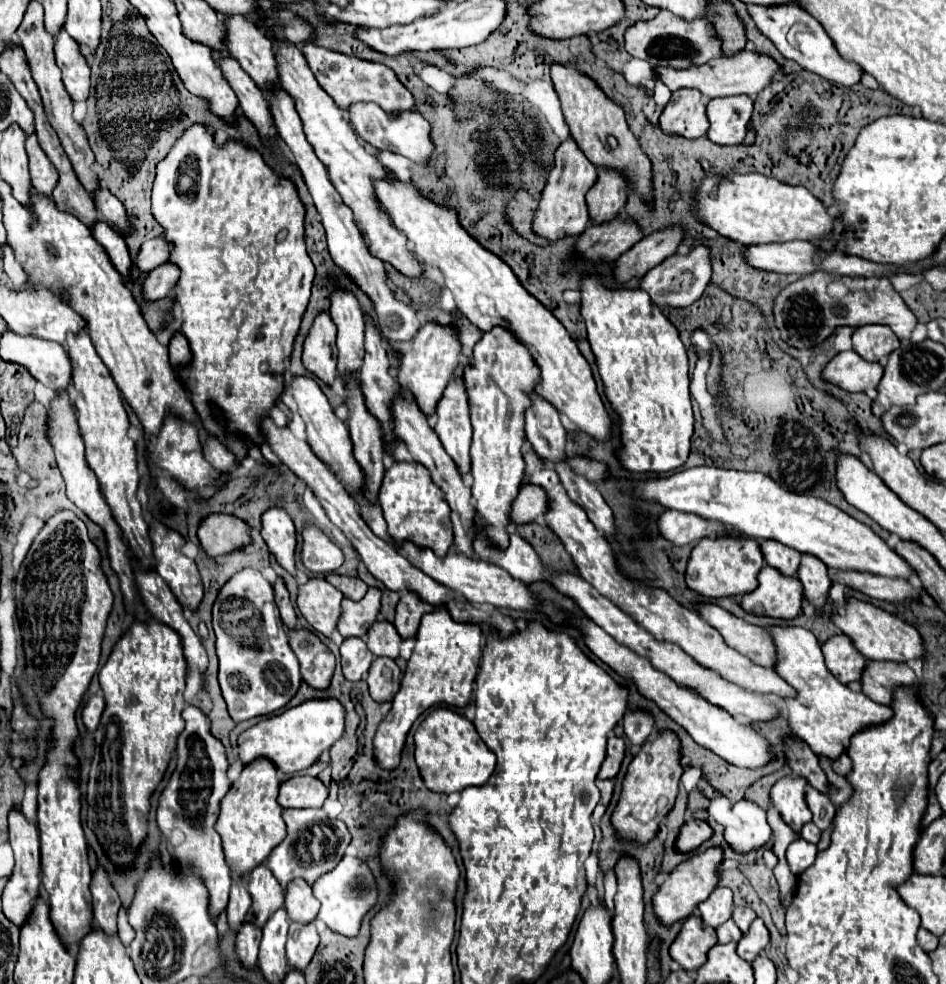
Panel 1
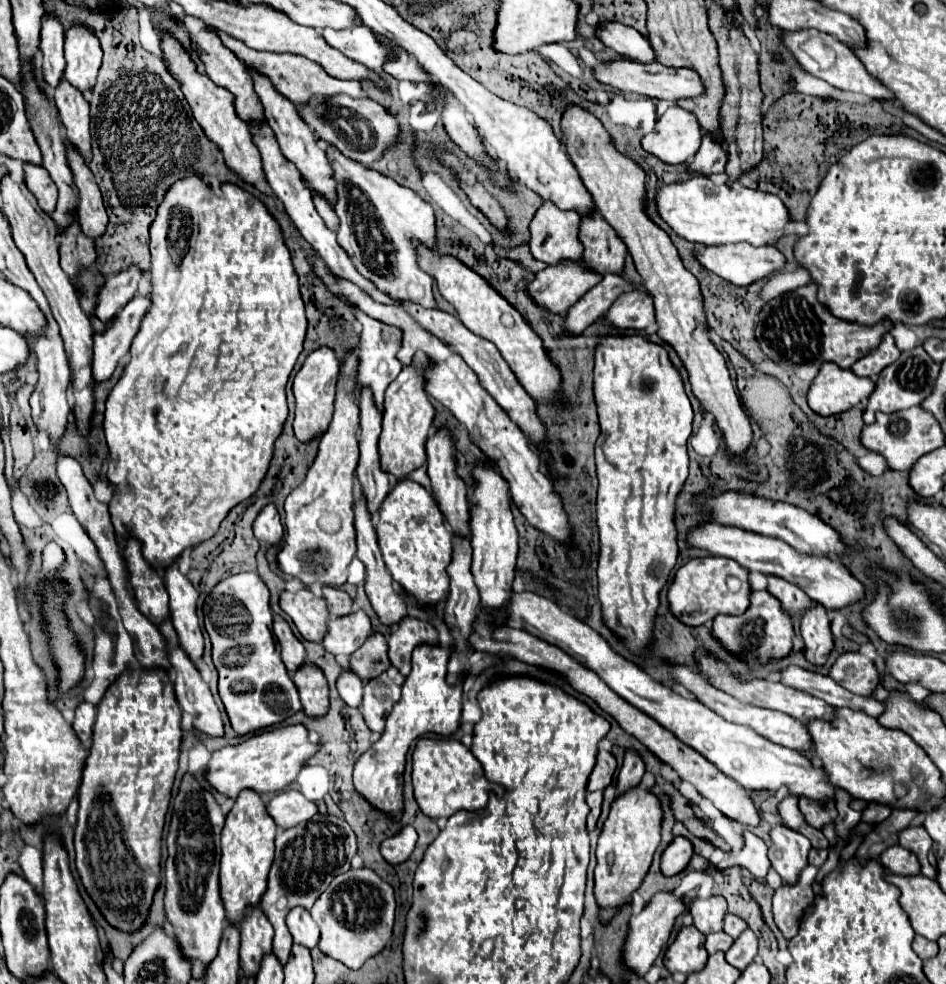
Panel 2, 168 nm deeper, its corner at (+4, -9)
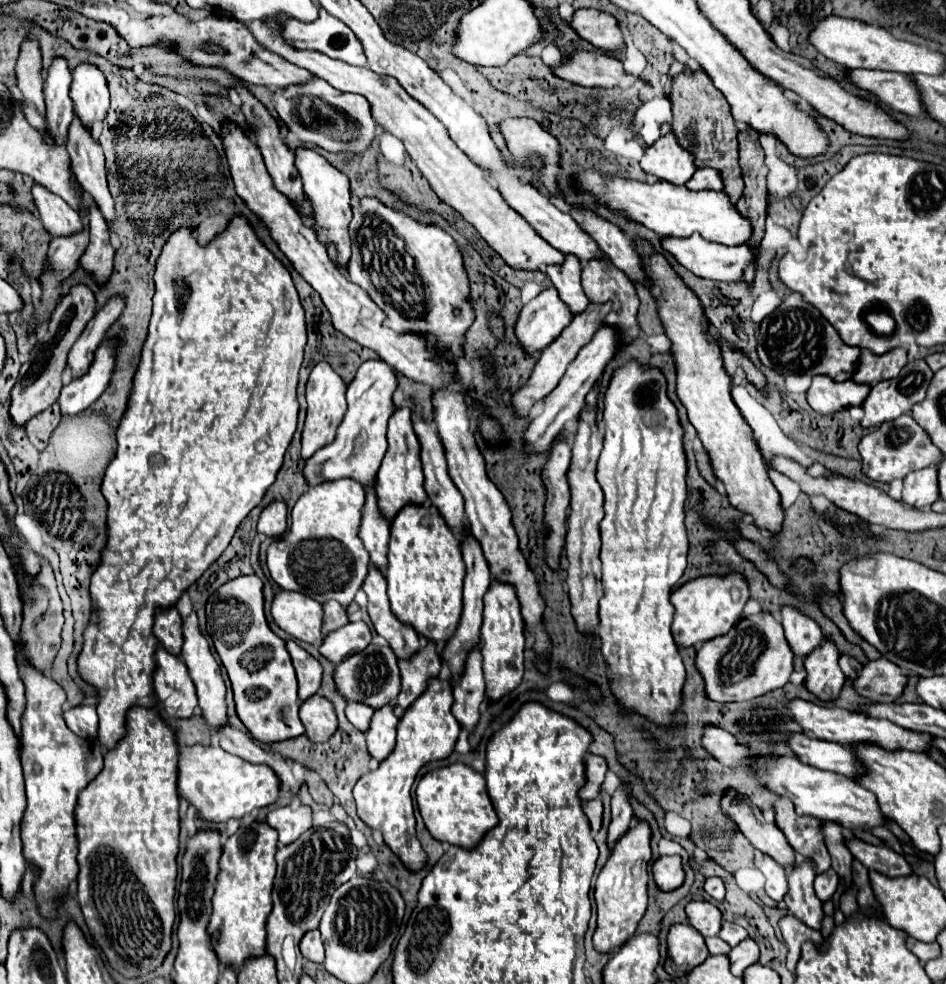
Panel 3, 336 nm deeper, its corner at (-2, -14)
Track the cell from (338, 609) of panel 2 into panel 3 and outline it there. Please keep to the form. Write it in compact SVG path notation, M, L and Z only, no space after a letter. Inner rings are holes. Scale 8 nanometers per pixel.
M324 603L324 621L322 621L322 635L336 631L348 623L348 615L340 603Z

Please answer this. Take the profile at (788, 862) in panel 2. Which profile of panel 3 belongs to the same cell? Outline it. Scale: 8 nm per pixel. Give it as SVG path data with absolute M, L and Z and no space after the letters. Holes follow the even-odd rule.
M804 859L798 861L796 867L792 867L792 871L788 871L790 891L784 899L784 903L786 903L790 915L800 919L810 929L820 931L824 911L822 911L822 903L816 897L814 887L812 887L814 877L816 875L812 871L812 863L804 863Z

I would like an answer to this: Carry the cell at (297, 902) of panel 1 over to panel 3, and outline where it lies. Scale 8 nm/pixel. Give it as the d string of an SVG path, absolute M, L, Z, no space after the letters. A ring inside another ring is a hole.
M308 931L300 941L302 955L312 963L324 963L324 943L320 939L320 931Z

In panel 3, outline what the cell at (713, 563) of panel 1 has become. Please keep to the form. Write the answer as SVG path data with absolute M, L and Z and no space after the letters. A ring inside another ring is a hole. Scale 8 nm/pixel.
M738 573L726 577L698 577L672 591L670 601L674 605L672 635L676 647L694 647L728 633L734 623L740 621L742 607L748 601L748 585Z

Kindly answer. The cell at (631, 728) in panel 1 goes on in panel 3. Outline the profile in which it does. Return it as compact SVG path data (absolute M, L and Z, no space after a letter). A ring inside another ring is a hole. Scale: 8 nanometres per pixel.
M618 787L618 791L612 797L612 823L608 827L608 837L606 843L612 849L616 845L616 841L628 831L630 821L632 821L632 807L628 803L628 793L626 787Z

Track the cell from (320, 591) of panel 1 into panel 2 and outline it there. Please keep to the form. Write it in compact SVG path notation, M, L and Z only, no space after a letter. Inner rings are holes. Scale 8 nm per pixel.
M302 588L298 592L282 592L280 606L292 618L294 626L306 640L310 642L324 640L330 618L324 598L318 598L308 588Z

